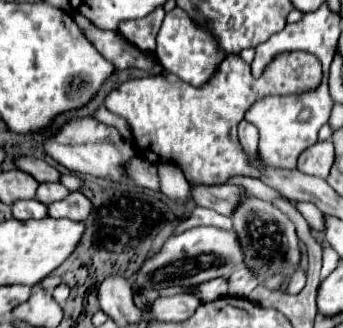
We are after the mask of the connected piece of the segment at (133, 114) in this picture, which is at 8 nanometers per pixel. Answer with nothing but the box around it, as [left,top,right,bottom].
[105,51,321,185]

